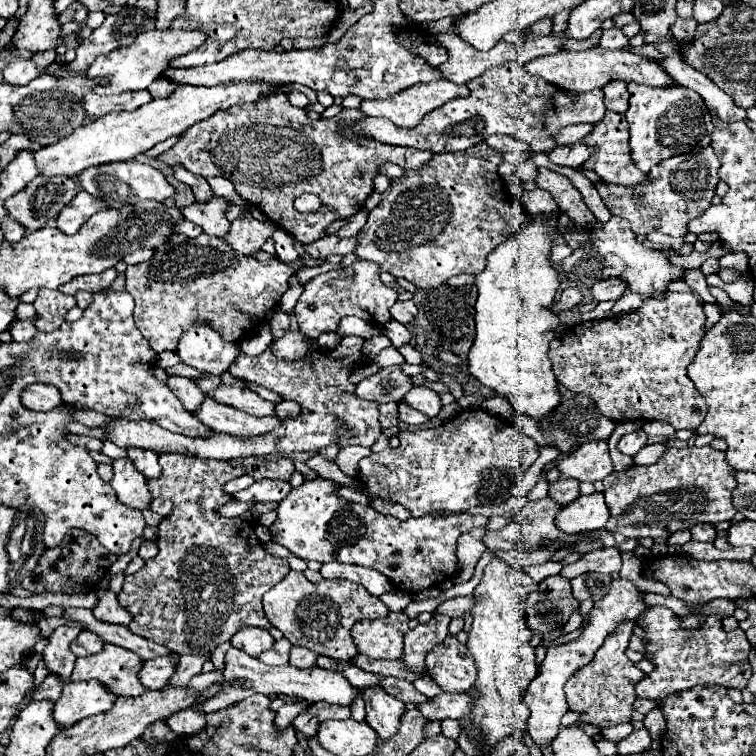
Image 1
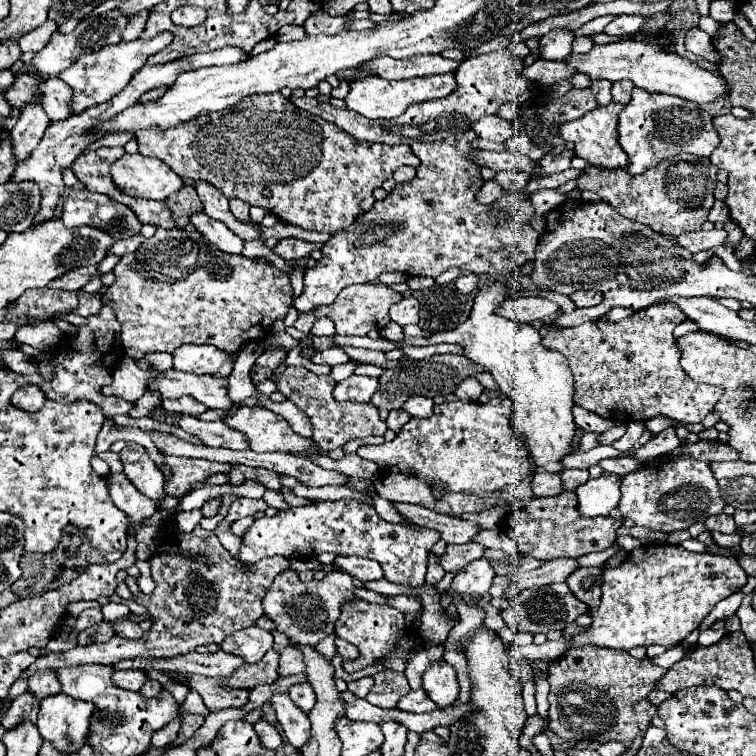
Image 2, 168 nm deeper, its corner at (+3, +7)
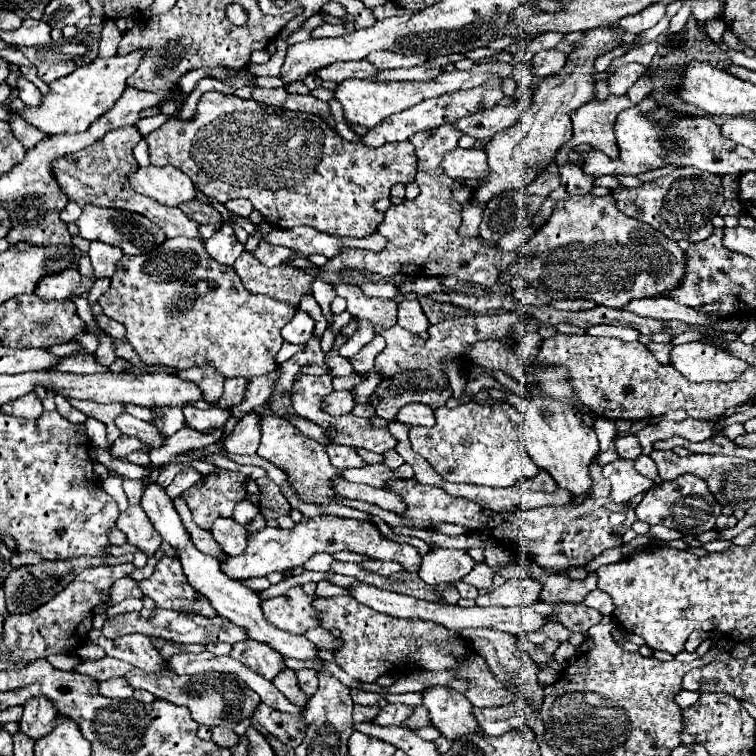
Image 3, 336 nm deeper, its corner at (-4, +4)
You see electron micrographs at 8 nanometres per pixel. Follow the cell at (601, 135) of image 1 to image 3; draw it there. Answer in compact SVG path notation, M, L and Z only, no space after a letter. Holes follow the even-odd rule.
M607 96L607 100L591 100L589 104L583 104L575 112L571 112L573 122L573 135L571 140L561 147L557 153L556 164L558 166L569 166L568 154L579 144L587 144L591 148L597 148L605 152L607 156L617 158L617 144L613 134L615 118L621 110L631 108L633 102L629 96Z

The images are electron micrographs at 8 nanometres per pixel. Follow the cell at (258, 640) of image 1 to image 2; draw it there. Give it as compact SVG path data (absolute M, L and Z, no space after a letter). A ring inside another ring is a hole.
M246 627L222 641L222 651L240 655L246 663L256 663L272 647L272 633L260 627Z

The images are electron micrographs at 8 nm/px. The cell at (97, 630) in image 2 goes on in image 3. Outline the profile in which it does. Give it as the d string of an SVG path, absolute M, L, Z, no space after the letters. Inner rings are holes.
M143 608L141 612L111 616L111 618L107 618L107 622L103 626L103 636L111 638L111 640L117 636L131 634L131 632L147 634L147 636L159 636L159 638L167 638L173 642L181 642L181 644L209 644L209 642L237 644L237 642L243 642L249 638L245 628L233 624L227 618L221 618L221 616L203 618L197 614L185 614L185 612L175 612L175 610L147 610L147 608Z

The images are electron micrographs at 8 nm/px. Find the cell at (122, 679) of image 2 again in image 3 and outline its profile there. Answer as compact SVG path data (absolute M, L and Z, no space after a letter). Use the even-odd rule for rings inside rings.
M113 678L113 680L99 684L99 694L107 696L107 698L131 698L133 688L129 686L129 682L125 678Z

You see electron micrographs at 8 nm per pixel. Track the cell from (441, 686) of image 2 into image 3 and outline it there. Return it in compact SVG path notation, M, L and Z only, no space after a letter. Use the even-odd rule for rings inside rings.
M445 686L427 688L423 692L423 706L429 710L433 726L451 742L467 734L483 734L473 716L473 706L461 692Z

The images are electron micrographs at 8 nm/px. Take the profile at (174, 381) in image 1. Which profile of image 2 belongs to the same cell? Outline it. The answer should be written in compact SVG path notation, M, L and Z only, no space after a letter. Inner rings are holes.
M178 397L178 399L164 399L162 405L168 409L168 411L176 411L176 413L188 413L188 415L200 415L204 413L208 407L200 401L196 401L194 397Z

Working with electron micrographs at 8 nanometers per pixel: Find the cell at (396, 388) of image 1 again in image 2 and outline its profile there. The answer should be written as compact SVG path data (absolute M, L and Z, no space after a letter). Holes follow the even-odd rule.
M350 375L348 379L340 381L334 389L334 397L338 401L360 401L368 403L374 393L378 393L380 383L376 377L362 377L362 375Z

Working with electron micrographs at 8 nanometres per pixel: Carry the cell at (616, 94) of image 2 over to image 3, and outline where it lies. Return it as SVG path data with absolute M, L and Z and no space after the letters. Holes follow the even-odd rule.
M645 74L645 76L641 76L641 80L637 80L637 84L633 84L633 88L629 88L629 98L635 102L635 104L639 104L643 98L647 98L649 96L649 92L653 90L653 82L651 82L651 76L649 74Z

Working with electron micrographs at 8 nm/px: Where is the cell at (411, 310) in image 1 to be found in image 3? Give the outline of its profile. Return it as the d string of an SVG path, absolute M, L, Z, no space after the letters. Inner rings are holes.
M403 300L397 306L397 324L413 334L421 334L429 328L429 320L425 318L421 304L417 300Z

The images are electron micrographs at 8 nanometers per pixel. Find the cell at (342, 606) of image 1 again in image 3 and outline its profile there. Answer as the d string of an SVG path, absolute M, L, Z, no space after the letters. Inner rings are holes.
M301 586L291 588L287 594L261 602L265 620L281 630L303 634L307 628L319 626L311 608L313 596L307 596Z

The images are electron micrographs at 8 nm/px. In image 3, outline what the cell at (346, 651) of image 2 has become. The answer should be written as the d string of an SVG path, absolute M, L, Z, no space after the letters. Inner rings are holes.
M311 628L303 634L307 640L311 640L317 648L325 648L325 650L331 650L331 648L339 648L341 646L341 640L333 638L329 630L323 630L323 628Z

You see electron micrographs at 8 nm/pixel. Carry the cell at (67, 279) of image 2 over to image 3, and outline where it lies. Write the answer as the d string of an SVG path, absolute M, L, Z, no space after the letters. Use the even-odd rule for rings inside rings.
M65 270L59 274L47 274L37 282L35 296L41 300L65 300L81 284L81 274L77 270Z

